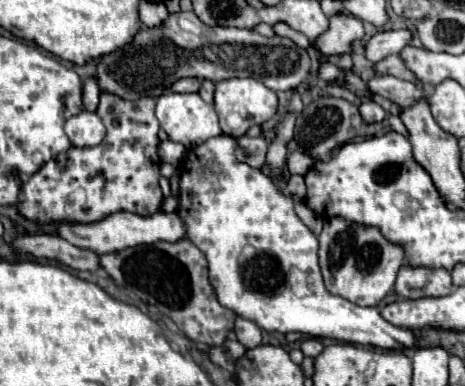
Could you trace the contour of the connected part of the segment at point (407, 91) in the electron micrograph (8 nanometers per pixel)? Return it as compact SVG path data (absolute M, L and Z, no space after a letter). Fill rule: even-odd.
M374 76L368 80L368 88L372 94L380 94L398 106L412 104L412 100L420 100L420 96L428 98L426 90L416 88L412 82L396 80L394 76Z

